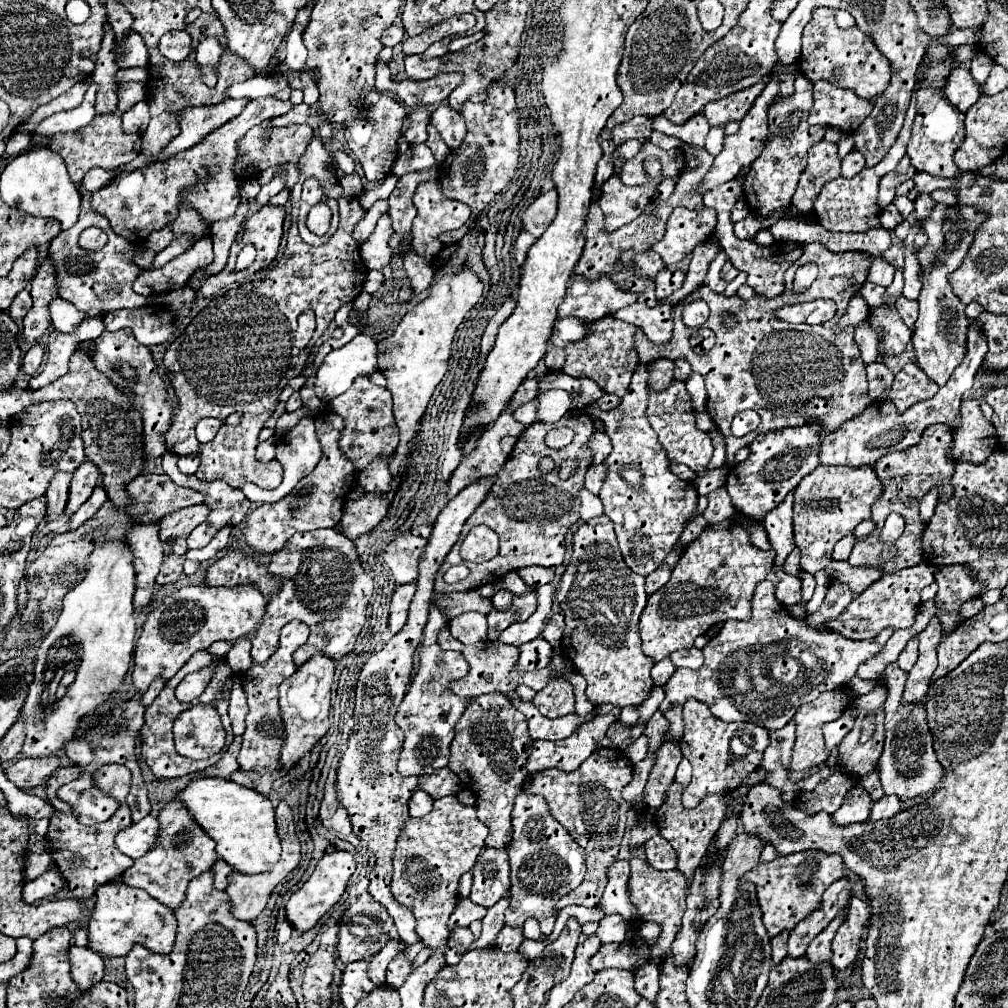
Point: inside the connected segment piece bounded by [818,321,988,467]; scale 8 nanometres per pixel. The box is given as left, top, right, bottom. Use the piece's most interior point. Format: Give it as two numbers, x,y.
863,440

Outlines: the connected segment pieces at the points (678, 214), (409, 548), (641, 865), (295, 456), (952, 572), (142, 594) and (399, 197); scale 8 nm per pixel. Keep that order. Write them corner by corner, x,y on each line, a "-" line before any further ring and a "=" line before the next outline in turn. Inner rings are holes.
678,207
668,217
666,233
652,247
652,251
656,251
666,265
678,263
680,259
690,255
698,243
706,241
714,227
716,227
714,209
704,207
702,211
690,211
=
404,533
400,537
396,537
384,553
384,561
390,567
394,581
398,585
406,585
406,583
414,583
416,575
418,575
418,557
422,555
422,549
426,545
424,537
416,537
412,533
=
632,857
630,859
630,879
628,879
628,889
630,889
630,901
636,905
638,913
642,919
646,921
658,921
662,925
662,933
658,939
658,947
652,949
652,957
656,961
662,959
664,953
670,951
670,945
680,929
680,921
682,921
682,913
686,911
686,901
684,901
684,893
686,893
686,877
677,869
669,871
659,871
654,869
650,863
646,863
640,857
=
308,415
308,417
302,417
302,419
290,429
290,433
286,433
286,435
278,441
278,445
276,445
276,461
280,461
282,467
284,467
284,479
282,479
282,483
280,483
276,489
272,489
272,491
260,489
260,487
256,487
256,485
252,485
252,483
244,483
244,485
242,485
242,493
244,493
250,501
254,501
254,503
274,503
274,501
278,501
280,497
288,495
288,493
296,487
296,483
298,483
302,477
306,477
306,475
316,467
316,463
320,461
320,453
322,453
322,449
320,449
318,437
316,437
314,419
312,419
310,415
=
944,565
936,571
936,615
944,629
952,629
960,621
960,607
974,597
980,597
986,587
972,579
972,569
966,565
=
136,525
128,535
130,549
134,549
134,571
136,571
136,593
134,607
144,609
152,601
156,575
162,563
162,543
158,537
158,525
=
434,167
426,173
408,173
408,175
400,177
396,189
392,191
392,195
388,199
388,215
392,217
394,231
400,237
404,237
404,239
410,237
410,227
416,217
416,207
412,203
416,185
422,181
428,181
428,179
436,179
436,177
438,177
438,167

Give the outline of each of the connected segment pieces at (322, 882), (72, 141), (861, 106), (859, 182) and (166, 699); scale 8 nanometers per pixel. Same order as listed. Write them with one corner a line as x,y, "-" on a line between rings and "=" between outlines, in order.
332,851
332,853
326,853
314,873
310,875
310,879
290,897
290,901
286,903
286,917
288,921
298,929
298,931
308,931
312,929
318,919
342,897
344,889
346,889
346,883
350,879
350,875
354,873
356,869
356,861
354,861
354,855
348,853
348,851
=
116,113
98,115
98,117
94,117
94,121
90,125
86,125
86,129
80,129
76,133
54,135
54,137
32,133
32,143
44,143
52,151
56,151
64,159
64,163
68,167
68,173
70,173
70,179
74,181
76,187
80,185
80,181
82,181
82,177
86,175
88,169
92,169
92,167
114,169
118,165
130,163
140,153
140,135
124,133
120,115
116,115
=
822,79
814,83
814,105
808,113
808,123
836,127
844,133
854,133
854,129
862,125
870,109
870,101
862,101
850,89
842,89
=
910,101
908,113
906,113
906,121
904,127
896,139
896,143
890,147
890,153
886,153
886,157
874,165
874,167
866,167
862,169
856,177
846,179
846,177
838,177
830,183
826,183
814,203
814,213
820,221
820,225
828,231
854,231
854,233
862,233
866,229
874,229
880,227
880,207
876,205
876,197
878,197
878,181
882,179
882,175
890,173
896,169
896,165
900,163
900,159
906,153
906,145
912,133
912,125
914,125
914,117
916,117
916,101
=
198,651
190,657
190,661
176,673
174,679
170,679
164,689
160,691
160,695
154,699
154,703
146,709
146,723
144,723
144,733
142,733
142,757
146,761
146,765
152,769
152,773
156,777
166,777
166,779
172,779
172,777
182,777
182,775
188,775
188,773
194,773
192,769
192,761
184,759
184,757
178,757
178,753
174,751
174,739
172,739
172,723
176,721
176,717
188,709
188,703
180,703
176,697
174,697
174,691
178,687
178,683
192,671
198,671
206,665
210,665
214,661
214,655
210,655
208,651

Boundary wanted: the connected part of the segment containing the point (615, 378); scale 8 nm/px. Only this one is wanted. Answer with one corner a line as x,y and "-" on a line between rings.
602,317
594,323
588,323
586,327
590,329
590,333
582,341
566,345
566,349
564,349
566,363
564,363
562,371
572,377
582,373
582,375
594,379
602,391
622,397
630,385
632,373
636,371
636,367
640,363
638,353
634,349
636,327
626,321
620,321
616,317

